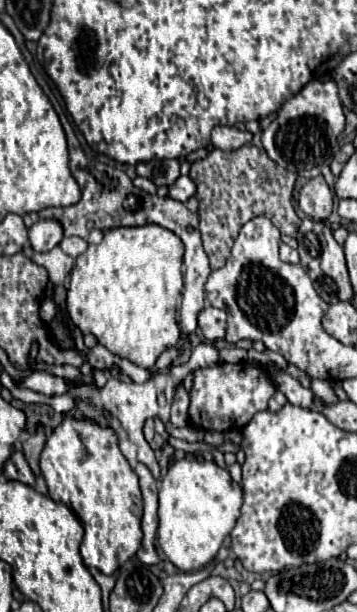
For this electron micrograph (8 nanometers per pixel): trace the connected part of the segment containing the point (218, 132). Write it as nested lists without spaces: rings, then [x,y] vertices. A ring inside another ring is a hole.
[[[215,126],[211,132],[211,142],[219,150],[235,150],[247,142],[251,142],[251,132],[241,132],[235,126]]]

